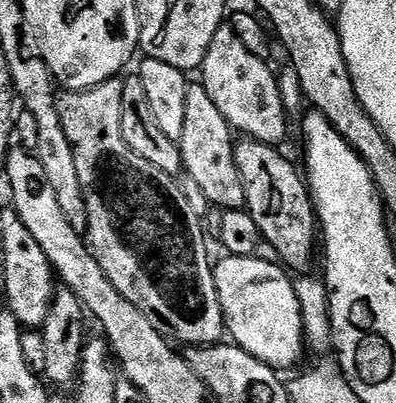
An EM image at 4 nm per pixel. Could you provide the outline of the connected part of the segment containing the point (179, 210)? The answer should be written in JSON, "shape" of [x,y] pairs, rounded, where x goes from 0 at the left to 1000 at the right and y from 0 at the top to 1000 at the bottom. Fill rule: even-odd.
{"shape":[[[295,189],[278,208],[225,223],[177,223],[182,243],[141,246],[157,325],[187,377],[197,447],[207,457],[222,529],[217,598],[258,672],[298,720],[366,779],[369,792],[437,851],[467,849],[467,861],[543,859],[568,836],[566,777],[545,712],[538,643],[525,643],[515,571],[505,541],[485,524],[475,491],[444,464],[444,442],[419,437],[379,397],[359,397],[318,357],[308,328],[308,268],[318,203]]]}

